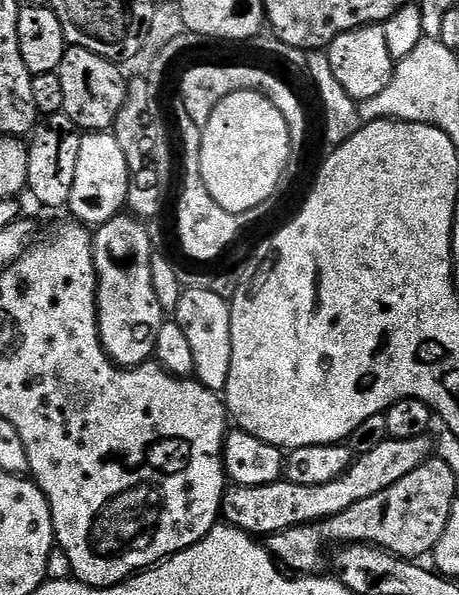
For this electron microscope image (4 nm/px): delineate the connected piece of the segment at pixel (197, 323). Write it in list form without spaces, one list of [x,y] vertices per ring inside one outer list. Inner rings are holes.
[[[186,289],[182,293],[182,301],[178,301],[174,312],[174,321],[182,325],[182,333],[186,333],[190,350],[194,357],[195,380],[206,389],[222,393],[230,377],[230,361],[232,360],[232,338],[230,337],[229,300],[219,295],[219,290]]]

